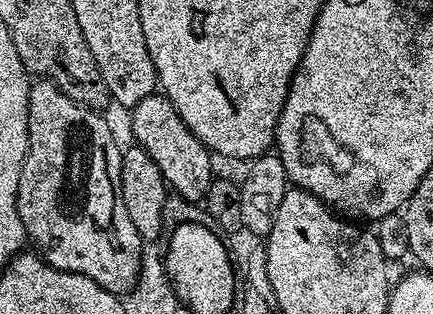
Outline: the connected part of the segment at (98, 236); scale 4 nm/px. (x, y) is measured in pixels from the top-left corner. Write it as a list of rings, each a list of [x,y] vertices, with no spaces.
[[[36,80],[29,85],[28,151],[18,180],[16,203],[27,241],[37,246],[43,261],[55,270],[81,274],[94,284],[103,282],[112,290],[123,290],[136,273],[140,237],[130,224],[130,216],[126,216],[126,204],[122,204],[122,150],[116,147],[111,128],[100,117],[97,111],[70,100],[52,82]]]

